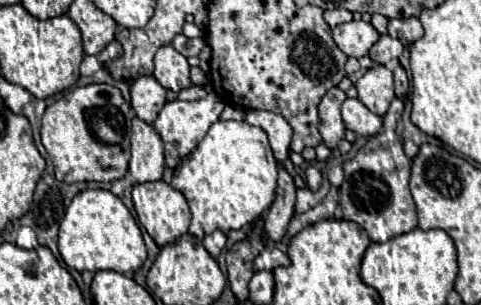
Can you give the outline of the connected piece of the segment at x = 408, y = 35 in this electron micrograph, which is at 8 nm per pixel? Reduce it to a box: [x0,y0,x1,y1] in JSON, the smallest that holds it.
[389,17,423,43]

